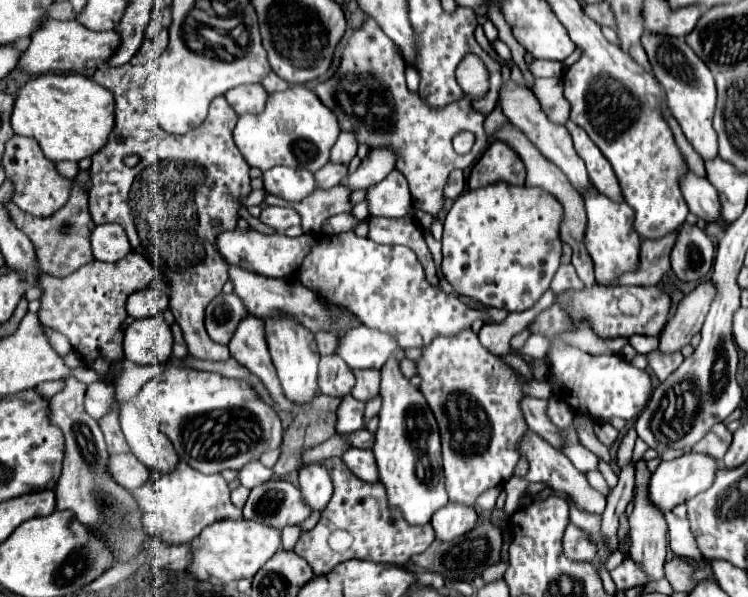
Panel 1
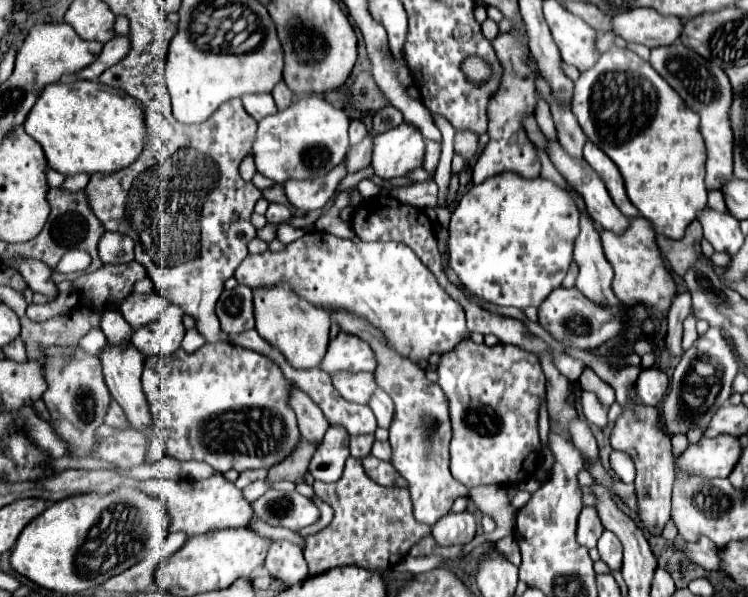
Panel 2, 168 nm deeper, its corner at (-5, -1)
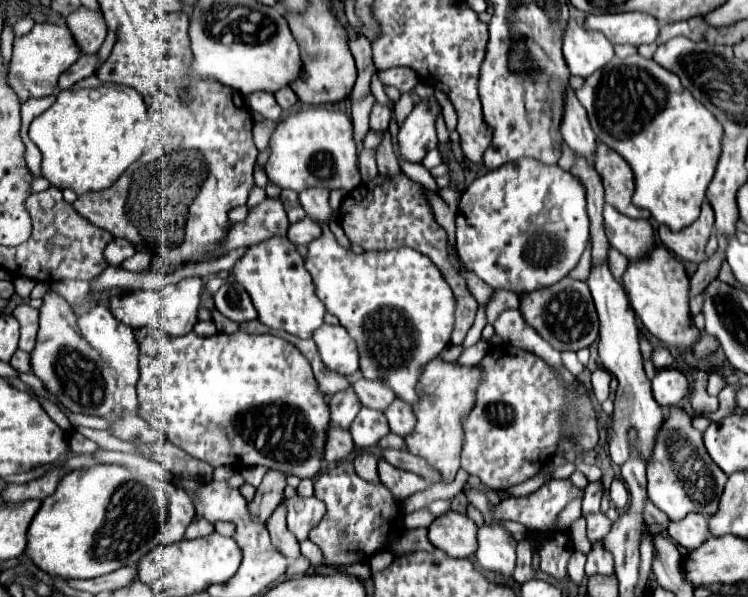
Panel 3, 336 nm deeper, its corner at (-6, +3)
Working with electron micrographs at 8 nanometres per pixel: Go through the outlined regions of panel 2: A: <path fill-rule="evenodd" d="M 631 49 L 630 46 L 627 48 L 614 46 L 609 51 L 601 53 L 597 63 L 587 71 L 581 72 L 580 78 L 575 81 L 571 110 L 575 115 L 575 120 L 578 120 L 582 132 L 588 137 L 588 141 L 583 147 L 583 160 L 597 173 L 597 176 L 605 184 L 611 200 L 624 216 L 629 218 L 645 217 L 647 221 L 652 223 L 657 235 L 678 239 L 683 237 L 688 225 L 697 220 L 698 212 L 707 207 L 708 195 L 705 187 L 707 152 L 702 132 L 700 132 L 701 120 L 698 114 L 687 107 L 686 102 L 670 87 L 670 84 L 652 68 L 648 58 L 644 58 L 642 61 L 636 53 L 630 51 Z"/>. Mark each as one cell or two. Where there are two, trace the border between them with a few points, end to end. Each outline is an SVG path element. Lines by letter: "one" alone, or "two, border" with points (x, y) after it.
A: two, border (588, 140), (593, 142), (615, 164), (622, 177), (626, 195), (640, 215)

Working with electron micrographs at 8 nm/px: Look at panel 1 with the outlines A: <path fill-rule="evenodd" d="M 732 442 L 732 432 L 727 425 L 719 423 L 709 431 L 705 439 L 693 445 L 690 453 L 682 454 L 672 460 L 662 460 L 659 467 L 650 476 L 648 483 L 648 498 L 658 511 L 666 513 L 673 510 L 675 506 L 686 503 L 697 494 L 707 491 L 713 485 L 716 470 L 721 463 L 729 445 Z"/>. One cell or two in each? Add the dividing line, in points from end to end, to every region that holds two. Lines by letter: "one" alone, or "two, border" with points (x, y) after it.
A: two, border (690, 453), (698, 452), (708, 455), (720, 464)

